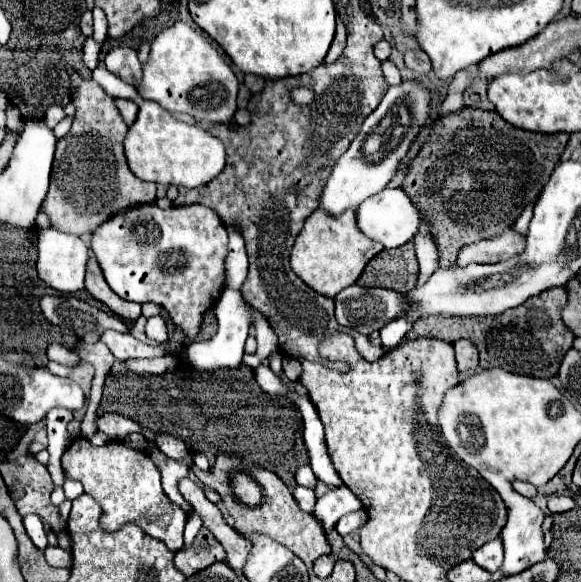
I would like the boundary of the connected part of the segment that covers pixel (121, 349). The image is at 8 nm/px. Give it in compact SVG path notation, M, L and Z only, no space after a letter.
M106 330L102 332L100 340L110 348L114 358L118 360L130 360L130 358L154 358L154 356L164 356L166 346L164 344L144 344L136 340L130 332L116 332L116 330Z

